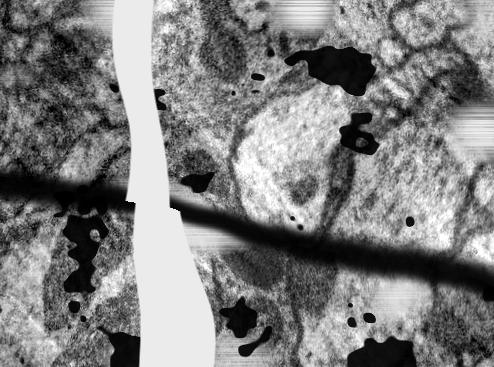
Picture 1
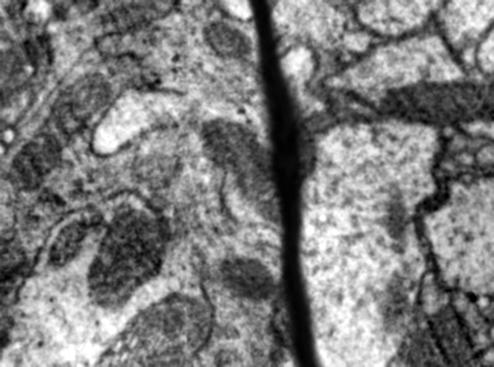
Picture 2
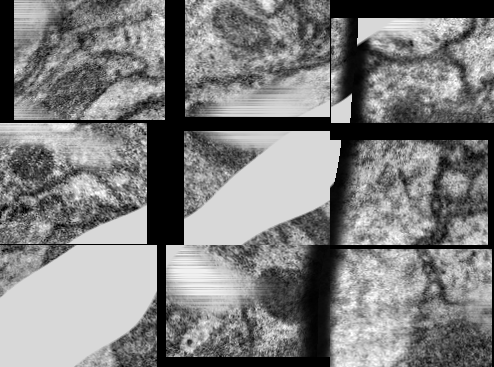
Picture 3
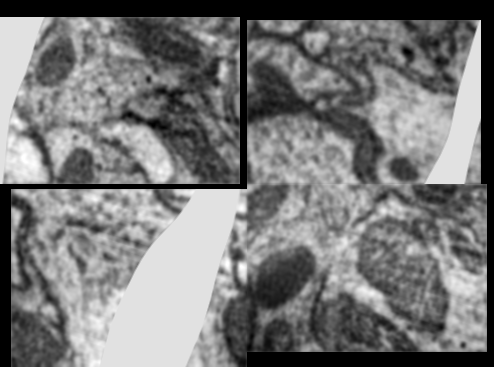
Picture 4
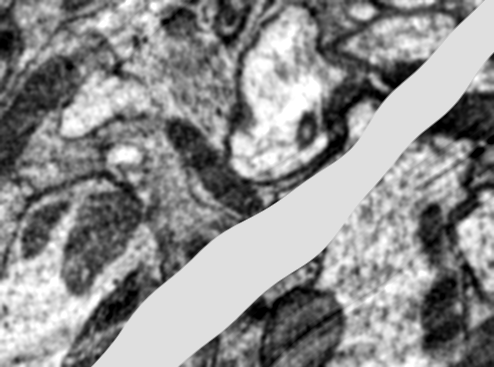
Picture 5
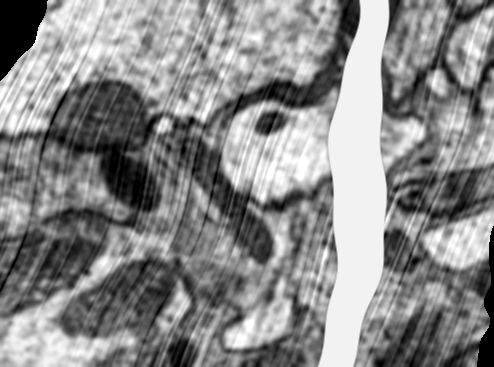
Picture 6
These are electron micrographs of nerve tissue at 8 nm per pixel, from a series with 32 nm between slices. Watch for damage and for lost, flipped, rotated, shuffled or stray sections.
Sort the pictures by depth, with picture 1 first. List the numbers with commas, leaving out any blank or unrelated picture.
1, 4, 3, 6, 2, 5

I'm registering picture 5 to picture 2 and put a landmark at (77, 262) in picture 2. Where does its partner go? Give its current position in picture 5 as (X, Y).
(47, 254)

